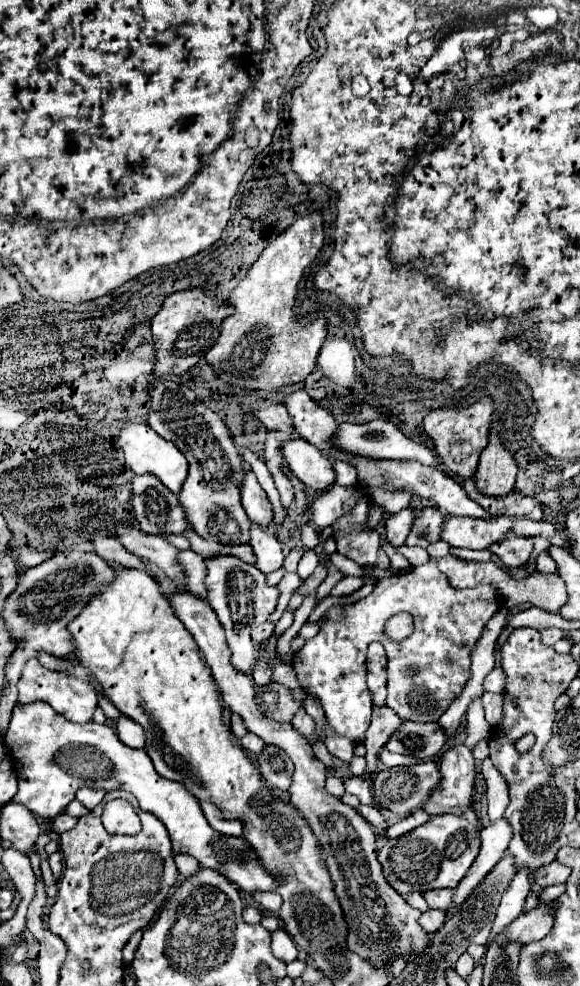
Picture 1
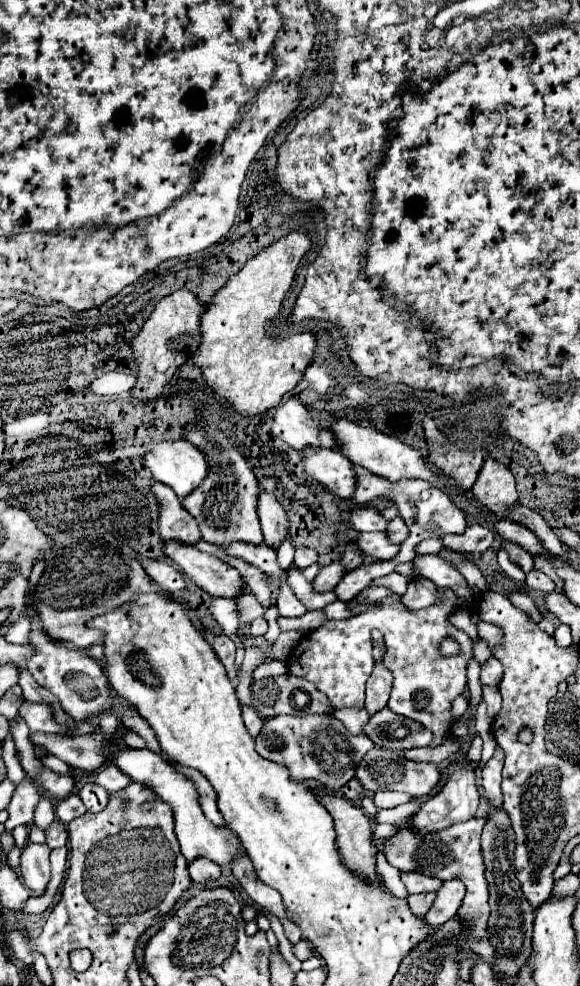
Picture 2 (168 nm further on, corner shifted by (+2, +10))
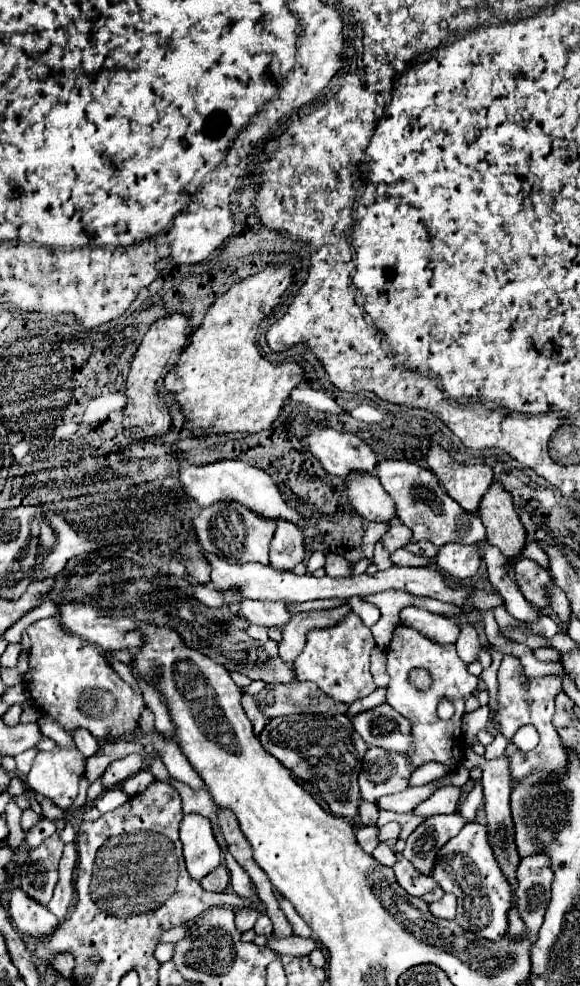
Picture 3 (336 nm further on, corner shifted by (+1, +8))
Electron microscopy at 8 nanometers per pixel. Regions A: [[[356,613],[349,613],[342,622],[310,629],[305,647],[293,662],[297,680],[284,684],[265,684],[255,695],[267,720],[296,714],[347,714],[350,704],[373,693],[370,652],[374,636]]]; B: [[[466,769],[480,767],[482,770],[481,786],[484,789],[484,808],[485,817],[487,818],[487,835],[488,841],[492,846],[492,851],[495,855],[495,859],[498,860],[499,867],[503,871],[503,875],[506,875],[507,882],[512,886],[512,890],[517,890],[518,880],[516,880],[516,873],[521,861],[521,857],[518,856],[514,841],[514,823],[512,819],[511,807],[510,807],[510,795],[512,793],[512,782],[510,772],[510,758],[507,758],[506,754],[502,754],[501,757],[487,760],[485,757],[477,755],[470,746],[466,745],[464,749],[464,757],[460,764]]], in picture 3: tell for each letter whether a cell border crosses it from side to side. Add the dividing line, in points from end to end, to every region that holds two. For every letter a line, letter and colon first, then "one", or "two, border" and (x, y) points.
A: two, border (297, 680), (309, 680), (330, 697), (346, 702), (349, 705)
B: one

